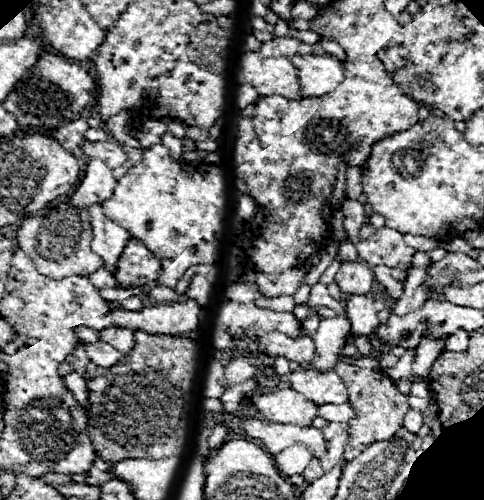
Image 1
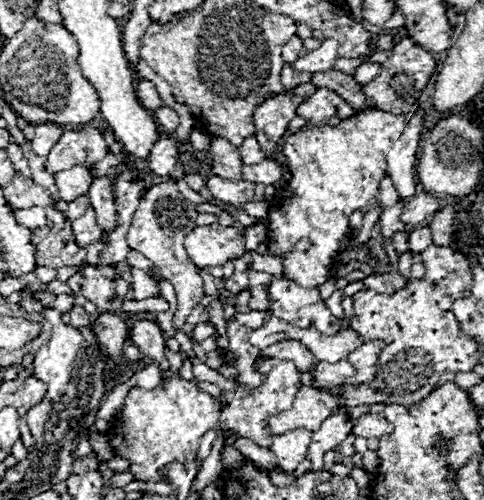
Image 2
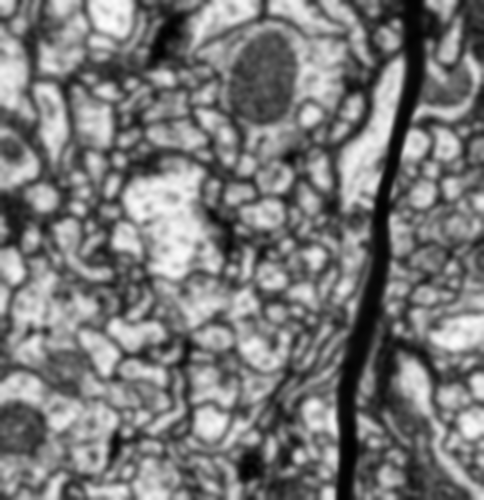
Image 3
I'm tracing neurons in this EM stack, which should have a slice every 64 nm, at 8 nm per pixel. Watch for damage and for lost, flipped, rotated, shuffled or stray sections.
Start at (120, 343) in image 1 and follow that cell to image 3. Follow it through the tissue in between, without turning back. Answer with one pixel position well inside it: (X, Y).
(206, 95)

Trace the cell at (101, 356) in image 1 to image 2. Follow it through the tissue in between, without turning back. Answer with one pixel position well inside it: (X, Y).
(321, 59)

